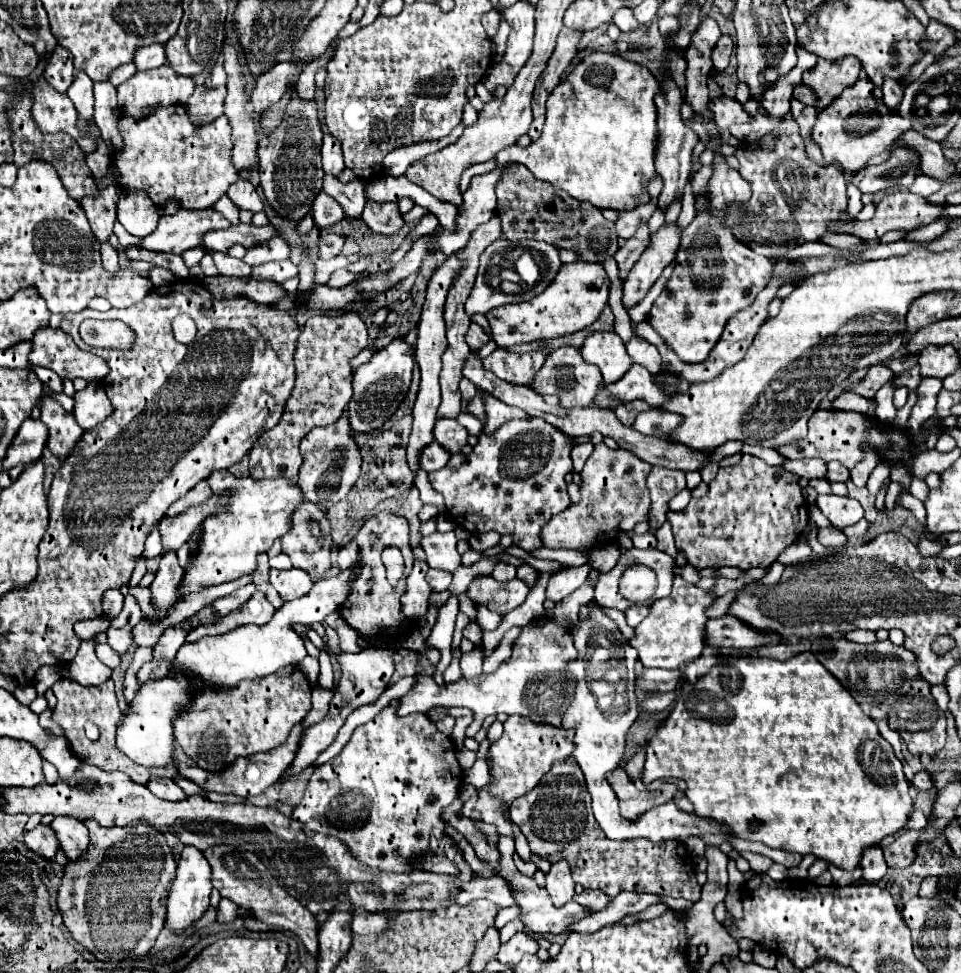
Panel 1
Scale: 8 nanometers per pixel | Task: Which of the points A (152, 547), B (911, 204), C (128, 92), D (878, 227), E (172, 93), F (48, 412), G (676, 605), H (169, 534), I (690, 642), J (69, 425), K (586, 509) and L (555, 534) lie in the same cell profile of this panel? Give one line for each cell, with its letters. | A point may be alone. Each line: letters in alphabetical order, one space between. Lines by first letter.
A
B D
C E
F J
G I
H
K L

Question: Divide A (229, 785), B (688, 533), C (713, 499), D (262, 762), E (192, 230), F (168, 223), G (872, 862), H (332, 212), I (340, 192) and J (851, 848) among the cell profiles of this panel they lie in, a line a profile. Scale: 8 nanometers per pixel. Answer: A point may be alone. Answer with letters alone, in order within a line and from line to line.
A D
B C
E F
G
H
I
J

